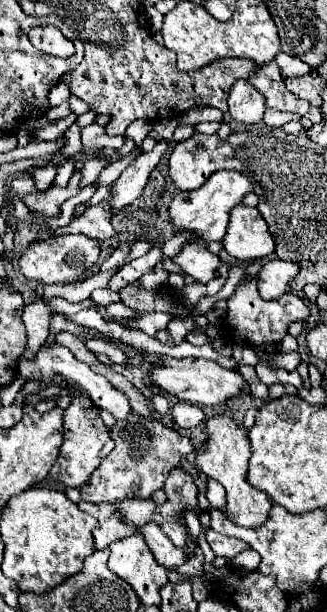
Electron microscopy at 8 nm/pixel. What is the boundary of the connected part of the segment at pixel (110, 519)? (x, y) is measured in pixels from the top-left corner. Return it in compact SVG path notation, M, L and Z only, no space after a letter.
M81 500L77 506L99 520L99 526L93 532L97 550L103 550L111 542L115 542L119 538L127 538L127 536L137 532L137 528L133 524L123 522L123 518L119 516L115 504L105 504L105 502L103 504L91 504L91 502Z

